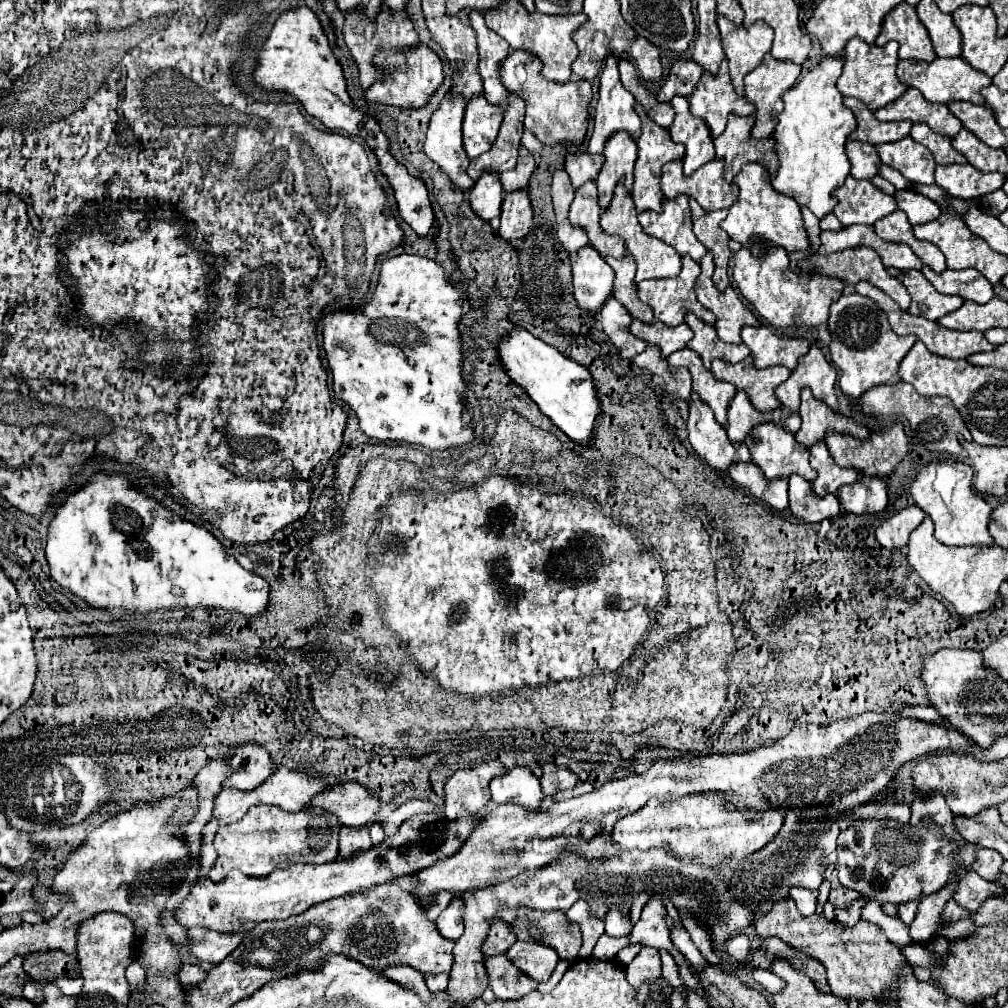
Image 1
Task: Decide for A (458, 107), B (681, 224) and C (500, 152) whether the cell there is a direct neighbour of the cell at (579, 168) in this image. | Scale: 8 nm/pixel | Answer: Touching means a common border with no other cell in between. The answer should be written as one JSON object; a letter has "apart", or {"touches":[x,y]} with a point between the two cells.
{"A":"apart","B":"apart","C":"apart"}

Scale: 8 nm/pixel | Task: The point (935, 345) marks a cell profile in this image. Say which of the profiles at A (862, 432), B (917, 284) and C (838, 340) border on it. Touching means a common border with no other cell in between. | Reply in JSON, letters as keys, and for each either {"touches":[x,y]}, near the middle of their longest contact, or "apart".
{"A":"apart","B":{"touches":[922,316]},"C":{"touches":[886,316]}}

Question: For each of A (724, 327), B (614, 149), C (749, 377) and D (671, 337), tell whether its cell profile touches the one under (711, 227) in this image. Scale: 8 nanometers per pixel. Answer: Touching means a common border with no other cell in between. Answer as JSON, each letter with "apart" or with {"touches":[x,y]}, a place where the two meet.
{"A":{"touches":[713,272]},"B":"apart","C":"apart","D":"apart"}

